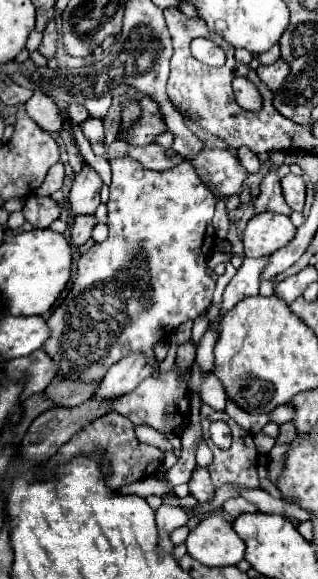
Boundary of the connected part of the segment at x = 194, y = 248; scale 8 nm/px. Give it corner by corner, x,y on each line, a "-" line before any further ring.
119,158
111,162
111,170
113,170
113,180
111,180
111,194
109,194
109,202
107,202
107,226
109,226
109,236
105,242
101,244
93,244
89,252
81,254
81,258
77,260
77,272
75,272
75,280
71,284
71,290
67,294
67,298
63,298
63,302
53,310
53,314
47,318
49,330
51,330
51,338
45,340
43,350
51,356
51,360
57,364
57,380
81,380
85,384
95,384
99,382
107,368
113,366
117,360
133,354
133,352
141,352
145,354
145,358
149,360
149,364
153,364
153,368
157,368
157,356
155,356
155,344
169,336
177,326
181,326
185,320
195,320
209,304
213,298
213,290
215,290
215,280
207,278
207,266
205,260
211,254
211,246
215,242
215,230
212,225
213,210
215,210
215,200
213,196
209,196
209,188
205,188
205,184
201,184
201,178
197,176
197,172
193,172
191,162
187,162
187,166
173,166
171,170
163,170
163,172
153,172
153,170
145,170
139,164
135,164
131,158

